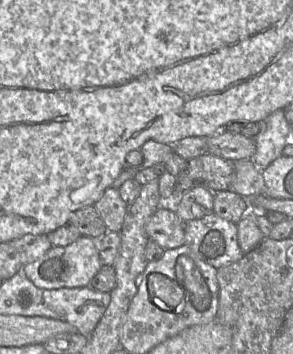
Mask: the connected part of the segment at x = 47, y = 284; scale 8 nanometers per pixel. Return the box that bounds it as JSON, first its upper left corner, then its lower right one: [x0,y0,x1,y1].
[21,236,102,289]

